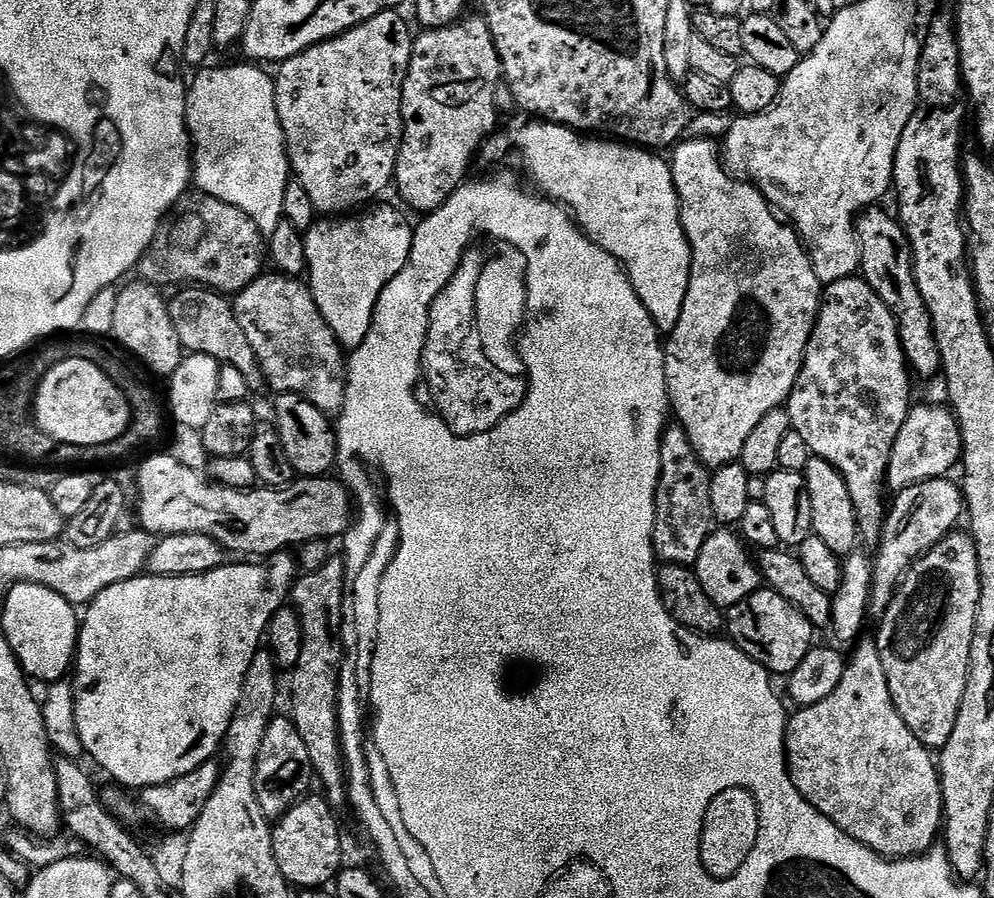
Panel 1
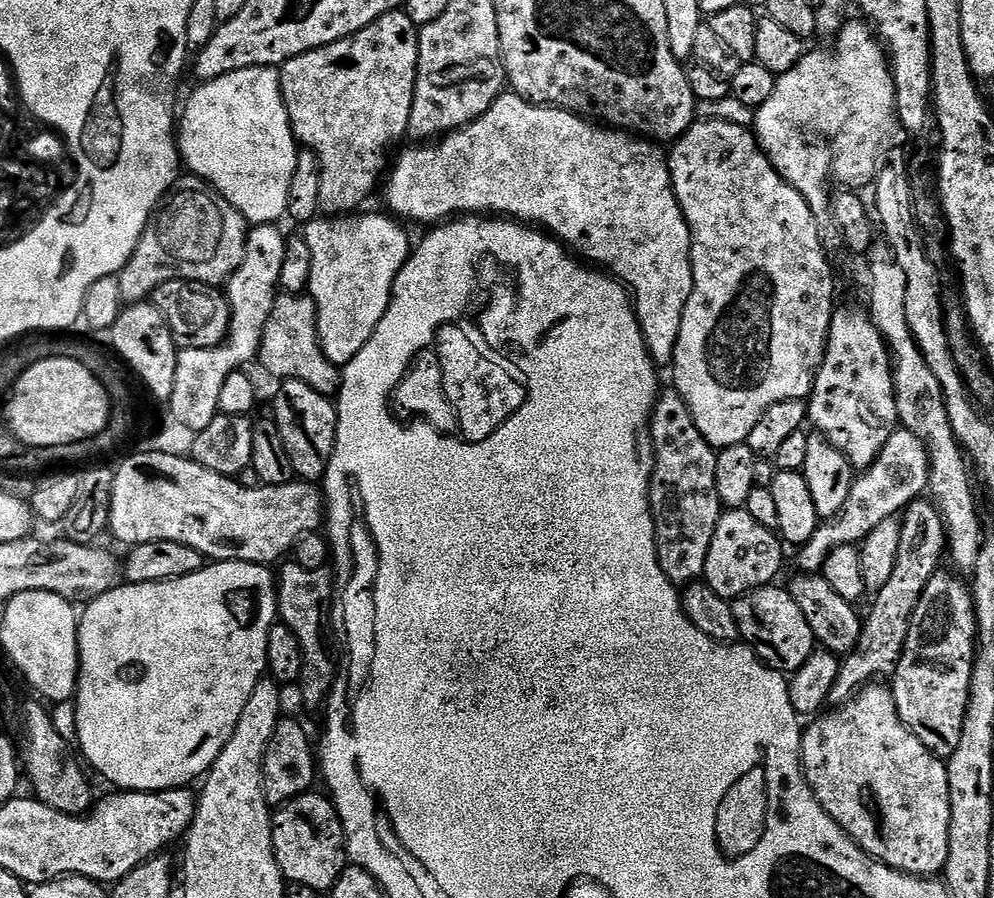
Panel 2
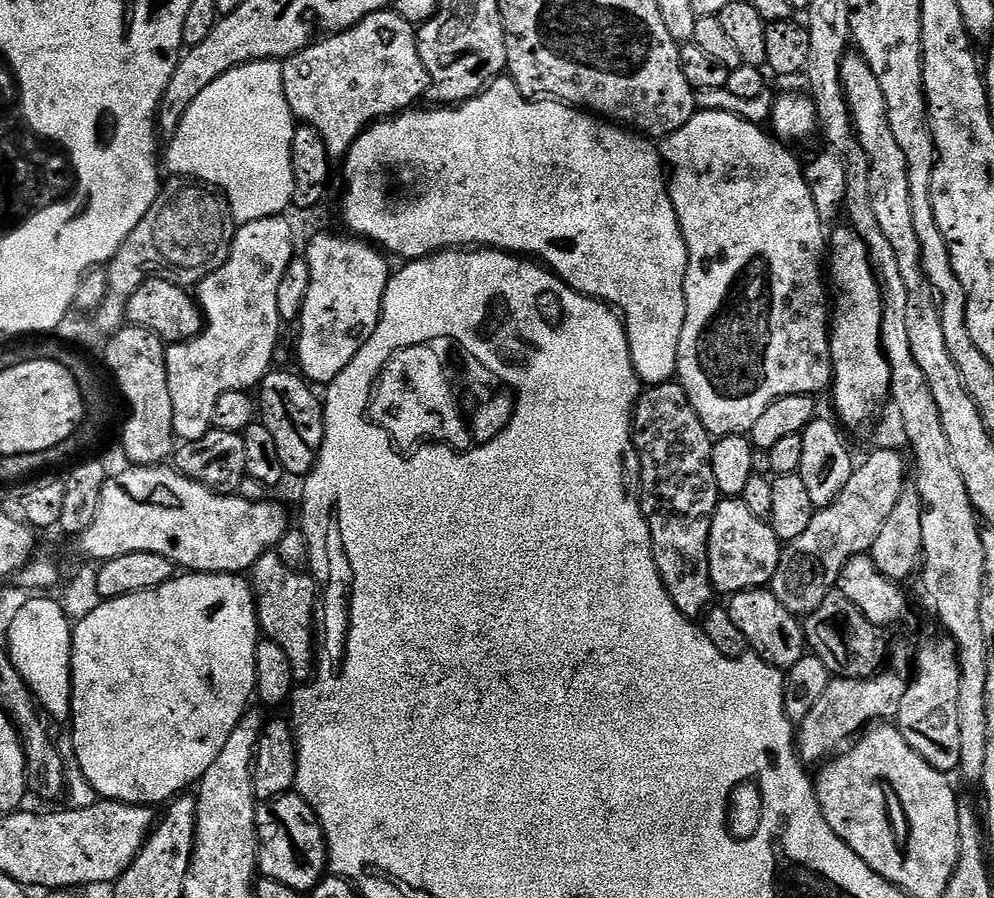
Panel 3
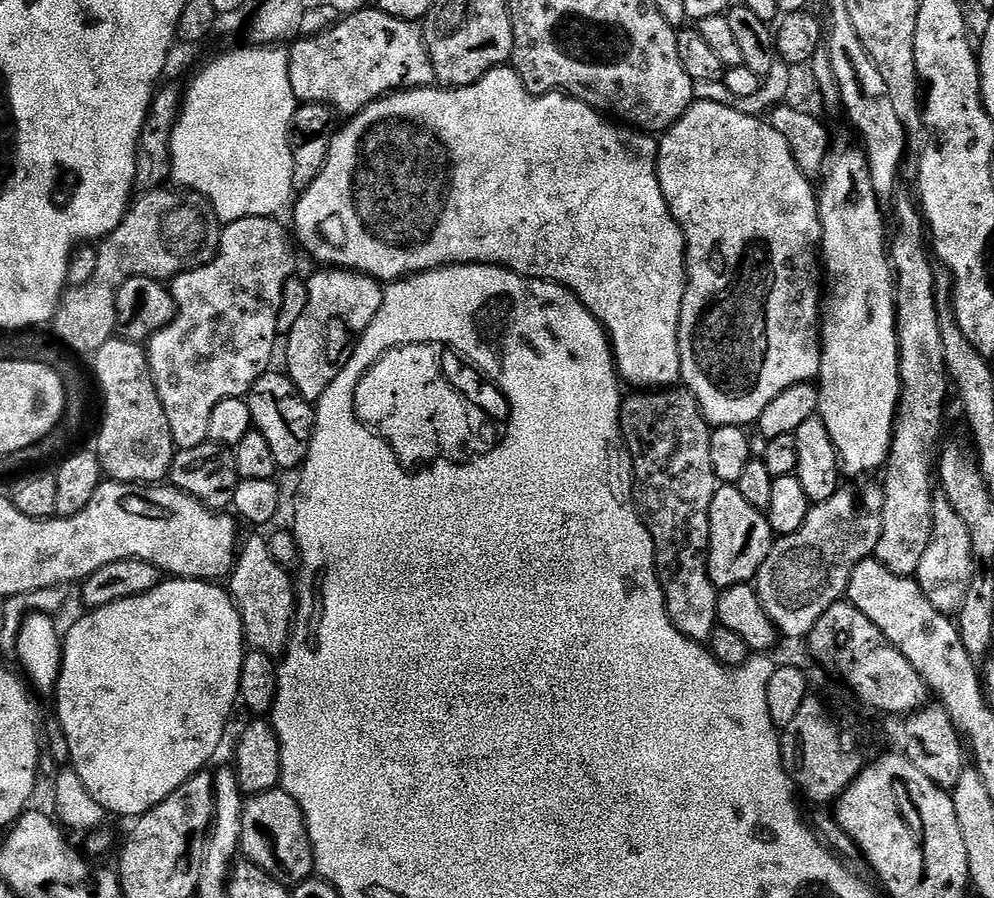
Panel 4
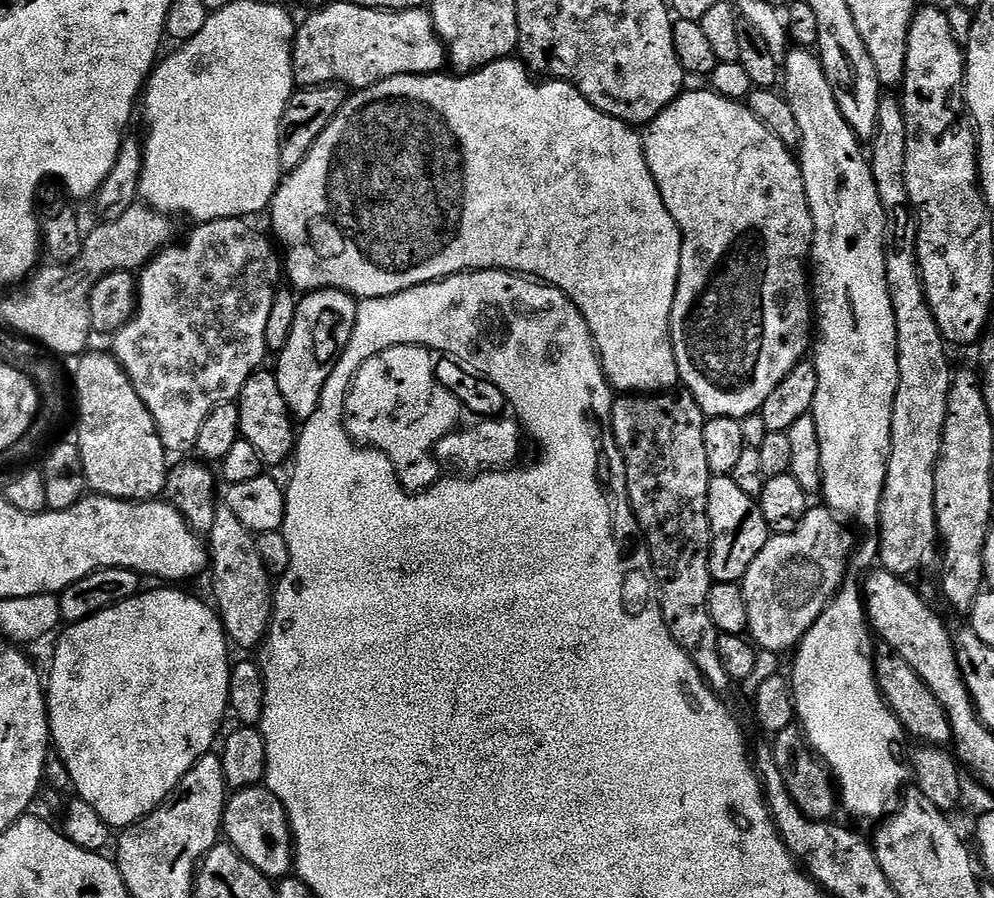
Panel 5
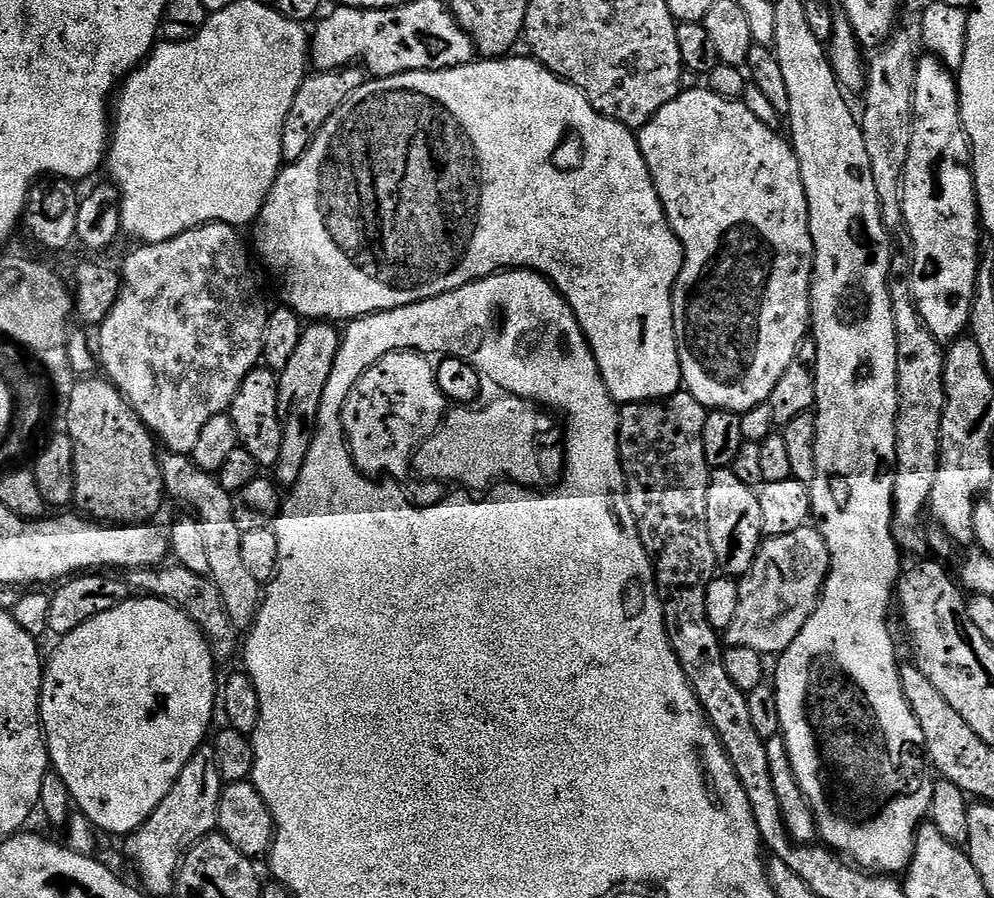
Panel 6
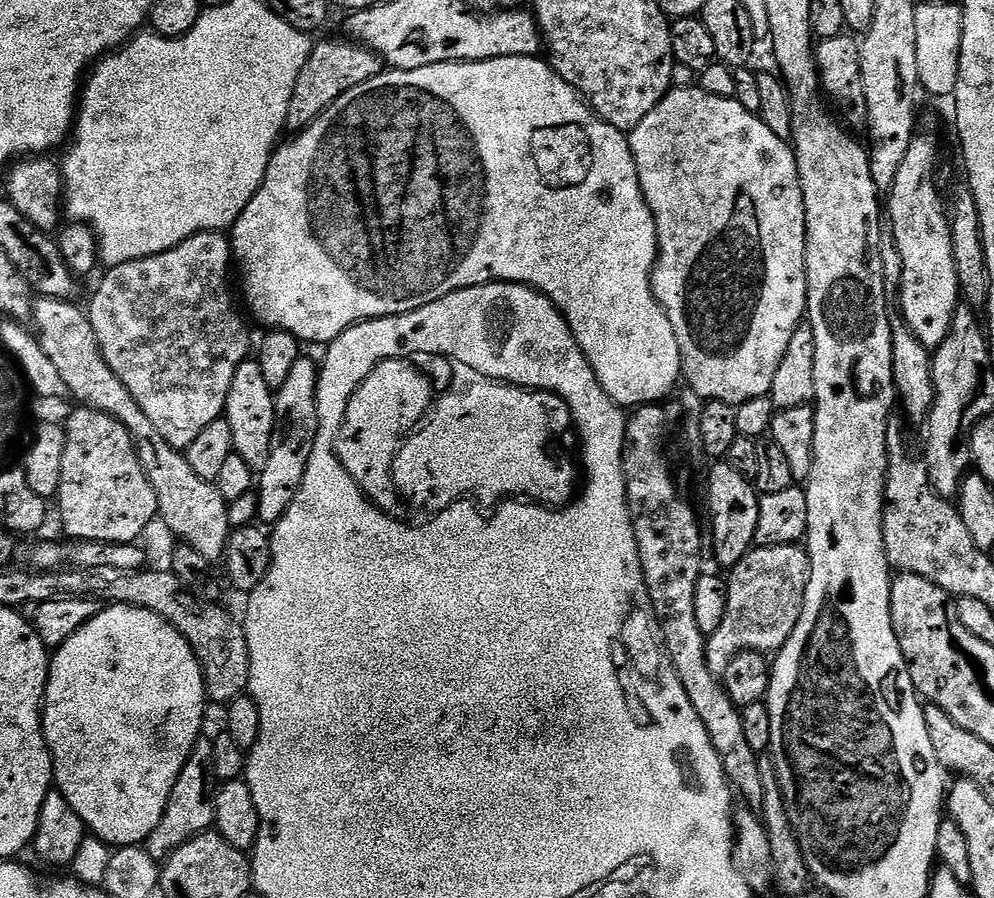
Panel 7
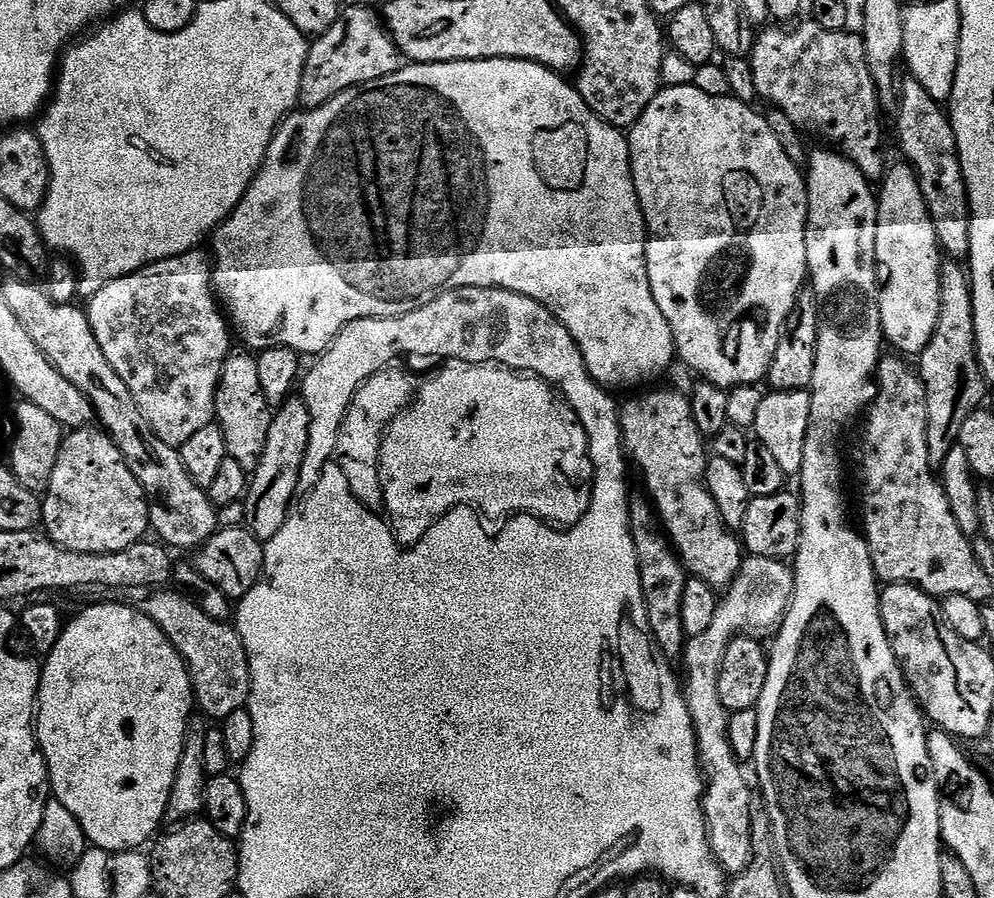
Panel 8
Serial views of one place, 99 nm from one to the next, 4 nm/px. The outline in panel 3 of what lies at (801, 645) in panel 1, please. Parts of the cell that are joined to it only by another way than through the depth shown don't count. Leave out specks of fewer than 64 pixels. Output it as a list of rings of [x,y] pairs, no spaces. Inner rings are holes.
[[[767,587],[734,592],[727,600],[726,607],[734,626],[738,626],[754,655],[765,660],[771,668],[787,670],[804,657],[806,641],[801,621],[794,613],[786,610]]]

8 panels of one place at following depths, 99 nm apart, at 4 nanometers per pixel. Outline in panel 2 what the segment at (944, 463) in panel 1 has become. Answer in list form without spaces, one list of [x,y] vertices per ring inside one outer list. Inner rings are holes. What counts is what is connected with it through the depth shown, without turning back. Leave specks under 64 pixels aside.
[[[892,432],[876,461],[853,479],[844,511],[832,520],[823,521],[810,538],[810,542],[806,542],[799,549],[799,571],[804,574],[819,573],[824,567],[828,552],[834,550],[834,546],[859,545],[868,537],[870,530],[878,526],[878,522],[886,522],[903,513],[927,487],[928,449],[912,432]]]

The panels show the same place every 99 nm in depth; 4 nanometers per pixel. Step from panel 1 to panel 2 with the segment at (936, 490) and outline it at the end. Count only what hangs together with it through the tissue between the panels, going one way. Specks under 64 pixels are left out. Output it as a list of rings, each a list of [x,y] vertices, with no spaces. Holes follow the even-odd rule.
[[[917,498],[904,509],[900,520],[900,537],[898,538],[898,558],[894,570],[890,573],[890,580],[882,590],[875,593],[872,609],[868,616],[863,617],[860,637],[856,649],[840,660],[838,678],[828,695],[833,705],[839,706],[851,700],[861,688],[879,681],[881,678],[891,677],[900,662],[900,655],[904,653],[904,643],[908,633],[908,620],[912,617],[914,606],[926,582],[941,567],[940,555],[946,552],[946,533],[944,519],[940,511],[928,498]]]

